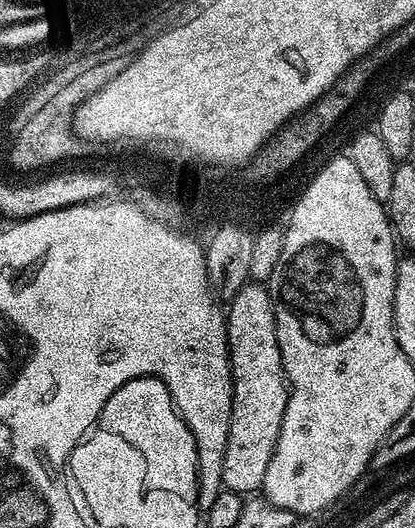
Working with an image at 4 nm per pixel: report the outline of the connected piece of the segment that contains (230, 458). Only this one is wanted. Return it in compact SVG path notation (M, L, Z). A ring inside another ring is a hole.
M263 283L243 285L241 291L230 298L225 316L233 383L233 411L229 423L229 443L225 447L223 488L240 495L255 495L263 488L265 471L269 471L269 459L277 447L287 406L287 377L283 373L281 351L277 347L277 327L270 288Z

